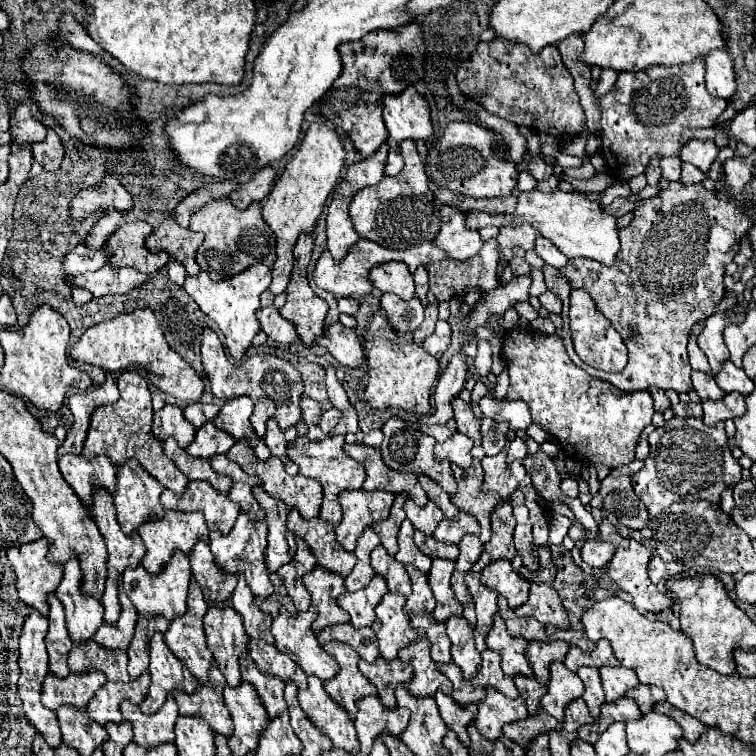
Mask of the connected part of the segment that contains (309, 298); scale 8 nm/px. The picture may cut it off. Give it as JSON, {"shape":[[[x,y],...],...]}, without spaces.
{"shape":[[[300,235],[296,247],[294,247],[294,269],[290,275],[290,283],[286,287],[286,305],[280,309],[280,315],[284,319],[288,319],[290,323],[294,323],[300,341],[304,343],[304,347],[312,347],[316,343],[316,339],[320,339],[324,335],[324,317],[328,313],[328,305],[324,299],[316,297],[314,291],[308,285],[308,277],[306,277],[306,267],[310,263],[310,251],[312,251],[312,241],[314,235]]]}

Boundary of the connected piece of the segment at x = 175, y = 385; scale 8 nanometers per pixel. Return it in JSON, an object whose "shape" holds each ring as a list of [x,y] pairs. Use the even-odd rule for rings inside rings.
{"shape":[[[138,309],[128,315],[118,315],[116,319],[98,323],[84,331],[80,341],[70,349],[70,357],[78,365],[96,365],[104,371],[124,371],[142,367],[142,375],[160,391],[172,395],[178,401],[196,403],[204,391],[204,383],[200,375],[170,349],[164,339],[164,333],[150,309]]]}

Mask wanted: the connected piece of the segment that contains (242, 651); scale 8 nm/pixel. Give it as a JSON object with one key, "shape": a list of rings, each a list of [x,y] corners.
{"shape":[[[226,603],[224,607],[210,605],[204,617],[204,631],[208,649],[214,655],[228,687],[240,687],[240,659],[248,653],[248,635],[242,627],[240,615]]]}

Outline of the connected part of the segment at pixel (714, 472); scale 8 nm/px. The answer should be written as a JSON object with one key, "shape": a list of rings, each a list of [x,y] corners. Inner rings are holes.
{"shape":[[[672,417],[662,427],[648,435],[650,455],[644,467],[632,475],[632,487],[642,499],[650,515],[658,515],[676,501],[720,501],[720,493],[726,485],[736,485],[740,477],[740,463],[732,457],[724,431],[724,423],[712,427],[704,425],[696,417]]]}

